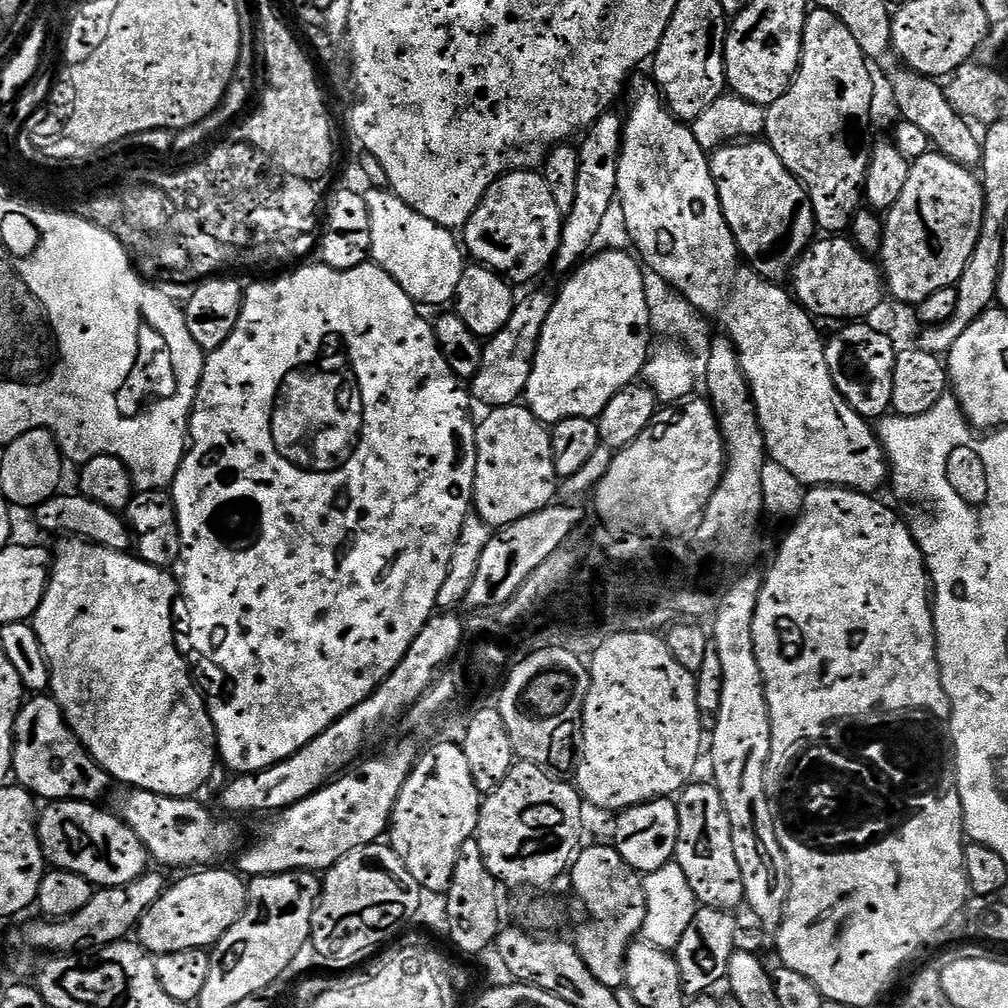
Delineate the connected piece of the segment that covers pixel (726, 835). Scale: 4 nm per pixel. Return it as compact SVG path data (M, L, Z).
M689 783L678 796L678 846L674 860L682 866L682 874L686 874L703 907L732 912L744 904L744 887L742 870L738 870L738 858L734 854L730 818L715 783L696 783Z

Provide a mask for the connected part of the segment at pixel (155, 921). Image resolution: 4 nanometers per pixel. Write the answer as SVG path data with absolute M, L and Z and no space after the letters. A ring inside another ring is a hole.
M212 866L181 876L184 877L177 884L169 883L165 887L139 922L138 943L150 954L161 956L191 948L211 949L238 922L248 904L248 884L239 871L227 872L224 866Z

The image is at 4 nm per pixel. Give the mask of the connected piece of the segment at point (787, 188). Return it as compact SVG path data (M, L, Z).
M733 142L726 144L722 148L717 148L711 153L710 163L712 166L712 177L716 183L718 190L718 198L722 206L722 214L724 215L725 222L730 226L730 230L734 234L736 244L740 247L741 257L746 261L749 268L756 272L763 280L771 280L773 282L784 282L791 277L797 262L800 261L808 245L813 243L814 235L817 231L816 219L812 213L812 204L808 201L808 192L804 189L804 185L799 184L797 180L792 177L790 170L786 170L786 166L782 162L782 158L778 158L778 154L774 154L774 150L768 145L767 142Z

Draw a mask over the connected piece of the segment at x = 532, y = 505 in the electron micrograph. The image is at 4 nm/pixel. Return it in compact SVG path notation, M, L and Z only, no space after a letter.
M517 402L493 408L487 414L489 416L476 426L476 477L472 498L475 515L499 530L549 507L558 496L558 477L551 431L531 408Z

